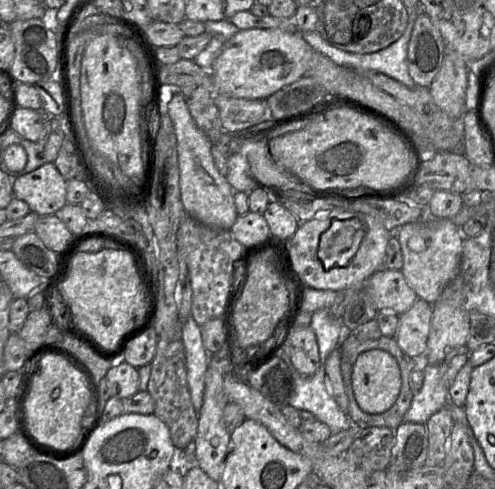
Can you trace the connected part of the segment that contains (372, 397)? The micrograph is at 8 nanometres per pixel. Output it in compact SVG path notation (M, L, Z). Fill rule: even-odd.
M367 350L353 367L352 388L359 407L369 414L380 414L395 403L401 389L397 360L387 351Z

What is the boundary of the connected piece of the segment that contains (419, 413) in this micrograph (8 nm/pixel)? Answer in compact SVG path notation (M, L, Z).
M423 362L424 380L422 387L415 392L411 406L405 414L404 421L426 424L429 418L449 403L449 386L444 379L444 370L441 364L427 364Z

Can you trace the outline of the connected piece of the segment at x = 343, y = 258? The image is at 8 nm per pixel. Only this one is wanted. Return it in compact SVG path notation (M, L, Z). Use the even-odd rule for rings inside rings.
M360 219L334 220L321 234L317 257L325 269L345 266L357 252L365 235Z

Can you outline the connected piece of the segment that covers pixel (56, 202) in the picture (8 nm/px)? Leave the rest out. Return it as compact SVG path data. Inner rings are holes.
M53 162L16 177L13 197L24 201L30 211L40 216L54 215L66 202L66 181Z

